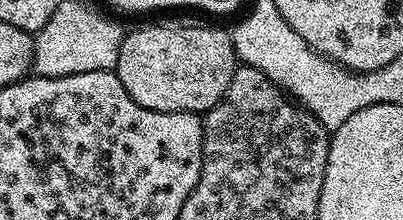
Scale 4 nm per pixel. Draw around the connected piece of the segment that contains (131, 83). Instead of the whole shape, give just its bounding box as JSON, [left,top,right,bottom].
[116,27,235,113]

